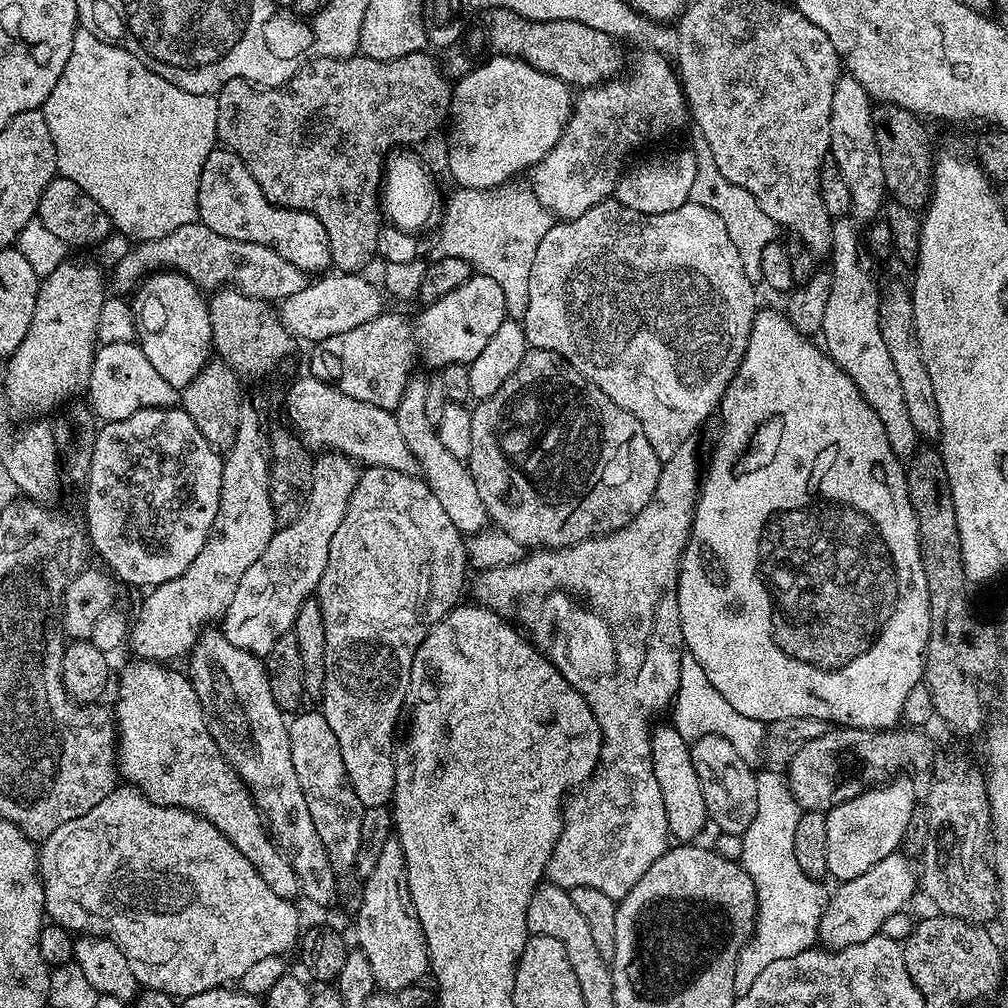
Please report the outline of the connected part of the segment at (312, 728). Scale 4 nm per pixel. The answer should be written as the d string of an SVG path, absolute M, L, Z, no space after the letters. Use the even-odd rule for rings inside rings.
M304 710L293 715L288 737L294 774L298 774L298 782L302 782L302 794L306 794L306 806L310 806L310 818L314 818L318 838L322 838L322 846L326 846L326 854L337 869L351 869L358 858L364 808L358 802L358 794L354 794L354 786L350 786L346 762L342 762L342 750L338 750L338 738L334 738L334 730L330 730L330 722L326 722L320 710Z

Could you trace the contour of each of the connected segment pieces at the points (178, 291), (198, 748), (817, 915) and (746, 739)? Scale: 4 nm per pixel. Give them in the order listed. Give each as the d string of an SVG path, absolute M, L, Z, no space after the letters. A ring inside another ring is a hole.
M161 270L140 281L131 293L130 303L136 319L136 339L142 354L177 390L194 382L198 370L213 355L212 327L205 293L180 272Z
M133 659L133 664L124 668L120 676L120 689L117 690L114 715L116 717L116 766L121 777L124 776L131 787L136 788L150 802L161 804L167 808L184 808L188 812L197 812L205 816L258 870L258 874L278 894L278 898L295 901L301 895L298 874L294 866L284 857L284 853L276 847L265 823L264 817L256 808L248 788L242 778L228 765L228 759L218 750L214 738L208 729L208 719L204 716L202 702L198 702L198 694L194 690L191 679L183 671L175 672L172 666L165 666L155 660Z
M760 770L756 772L756 781L760 783L758 814L754 814L750 830L746 830L739 841L741 852L740 856L738 855L739 863L743 864L746 874L750 874L756 887L756 931L740 950L740 976L734 976L735 991L738 988L750 990L754 982L752 972L762 974L762 970L770 966L770 962L778 962L778 958L786 958L799 952L807 952L813 947L818 940L820 919L826 903L826 891L824 892L823 886L820 885L823 883L817 877L804 873L802 866L798 866L798 858L794 858L794 829L798 826L802 809L788 788L787 775L784 772Z
M687 654L680 663L678 690L670 709L670 723L689 742L706 734L718 734L726 738L726 742L730 742L730 746L734 746L734 750L738 750L738 754L742 754L742 758L749 762L761 755L764 746L765 721L738 714L738 710L734 710L734 706L730 706L730 702L726 702L726 698L722 698L718 690L714 690L714 682L710 682L710 678L706 678L706 670L698 666L698 658Z

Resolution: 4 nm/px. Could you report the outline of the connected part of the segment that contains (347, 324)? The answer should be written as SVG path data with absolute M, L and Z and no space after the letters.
M337 272L329 274L311 281L306 290L300 290L279 303L280 321L293 337L301 341L308 340L310 344L324 341L334 334L346 333L356 326L372 321L383 313L381 289L362 278L363 275Z

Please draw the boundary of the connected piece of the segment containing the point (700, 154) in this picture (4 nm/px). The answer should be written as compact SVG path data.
M697 127L691 129L689 149L696 155L696 170L694 183L690 188L690 202L700 206L706 206L718 214L730 235L730 240L738 247L743 258L742 266L748 276L756 278L760 275L761 258L759 249L775 241L778 225L768 214L754 201L754 196L742 186L736 186L729 179L723 177L722 172L715 165L714 154L710 151L710 144L706 134Z

